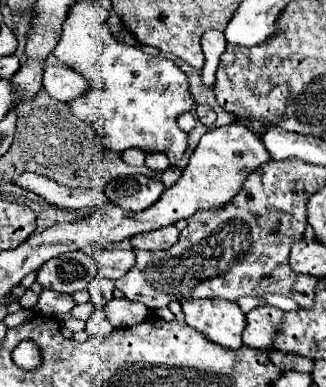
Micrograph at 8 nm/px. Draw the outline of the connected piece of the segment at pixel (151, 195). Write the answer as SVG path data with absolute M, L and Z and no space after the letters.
M134 174L112 180L104 188L108 202L120 206L126 212L142 212L158 202L164 192L164 184L158 178Z

